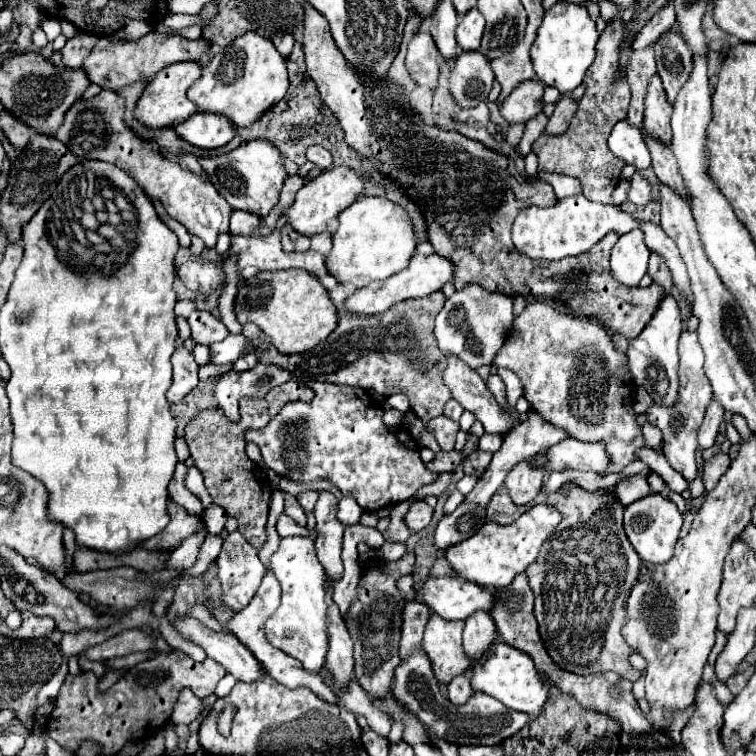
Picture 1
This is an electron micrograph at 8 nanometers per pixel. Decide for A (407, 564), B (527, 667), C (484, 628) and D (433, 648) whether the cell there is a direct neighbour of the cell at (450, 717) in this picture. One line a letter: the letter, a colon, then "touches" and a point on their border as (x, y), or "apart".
A: touches (393, 677)
B: touches (503, 703)
C: apart
D: touches (430, 665)

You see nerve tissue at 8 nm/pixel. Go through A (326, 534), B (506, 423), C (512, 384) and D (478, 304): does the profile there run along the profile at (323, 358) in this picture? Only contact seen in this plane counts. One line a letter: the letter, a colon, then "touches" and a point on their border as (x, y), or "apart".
A: apart
B: touches (444, 381)
C: apart
D: touches (433, 331)

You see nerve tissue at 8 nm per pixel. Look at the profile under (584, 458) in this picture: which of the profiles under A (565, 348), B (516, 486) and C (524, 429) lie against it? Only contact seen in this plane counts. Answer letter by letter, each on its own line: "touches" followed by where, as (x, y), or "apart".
A: touches (594, 442)
B: touches (534, 468)
C: touches (546, 448)

